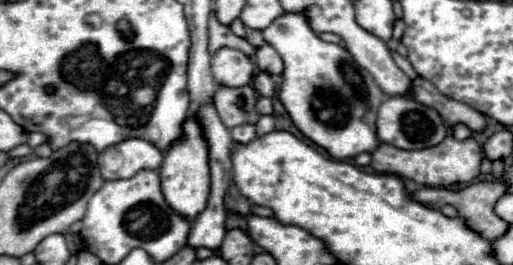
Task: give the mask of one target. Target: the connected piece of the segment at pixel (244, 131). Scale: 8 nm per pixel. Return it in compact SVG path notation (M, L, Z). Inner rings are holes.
M245 123L245 125L237 125L231 129L231 139L237 143L249 143L251 139L255 139L255 125L253 123Z

